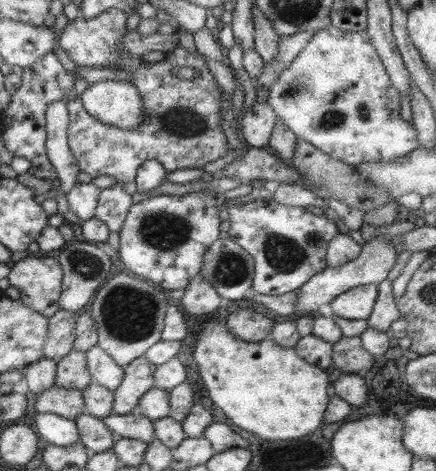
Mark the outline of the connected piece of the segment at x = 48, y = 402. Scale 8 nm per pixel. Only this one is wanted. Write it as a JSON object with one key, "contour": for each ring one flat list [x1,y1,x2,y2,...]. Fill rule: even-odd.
{"contour":[[56,385,37,394,34,407,37,413,54,413,70,420,85,412,80,390,56,387]]}

